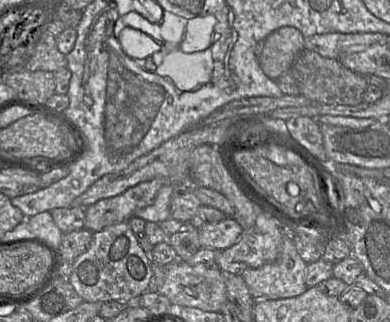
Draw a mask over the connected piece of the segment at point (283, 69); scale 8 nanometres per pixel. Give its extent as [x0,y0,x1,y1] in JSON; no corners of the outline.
[255,26,304,80]

